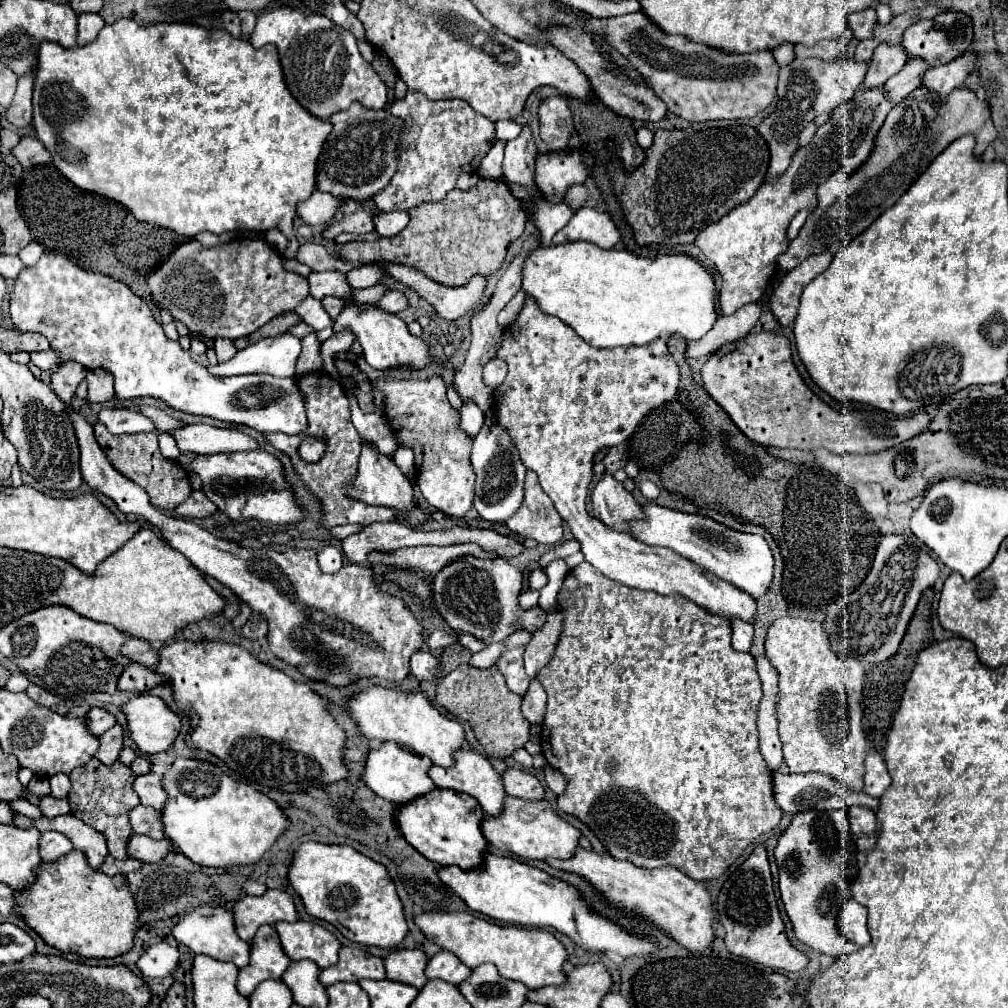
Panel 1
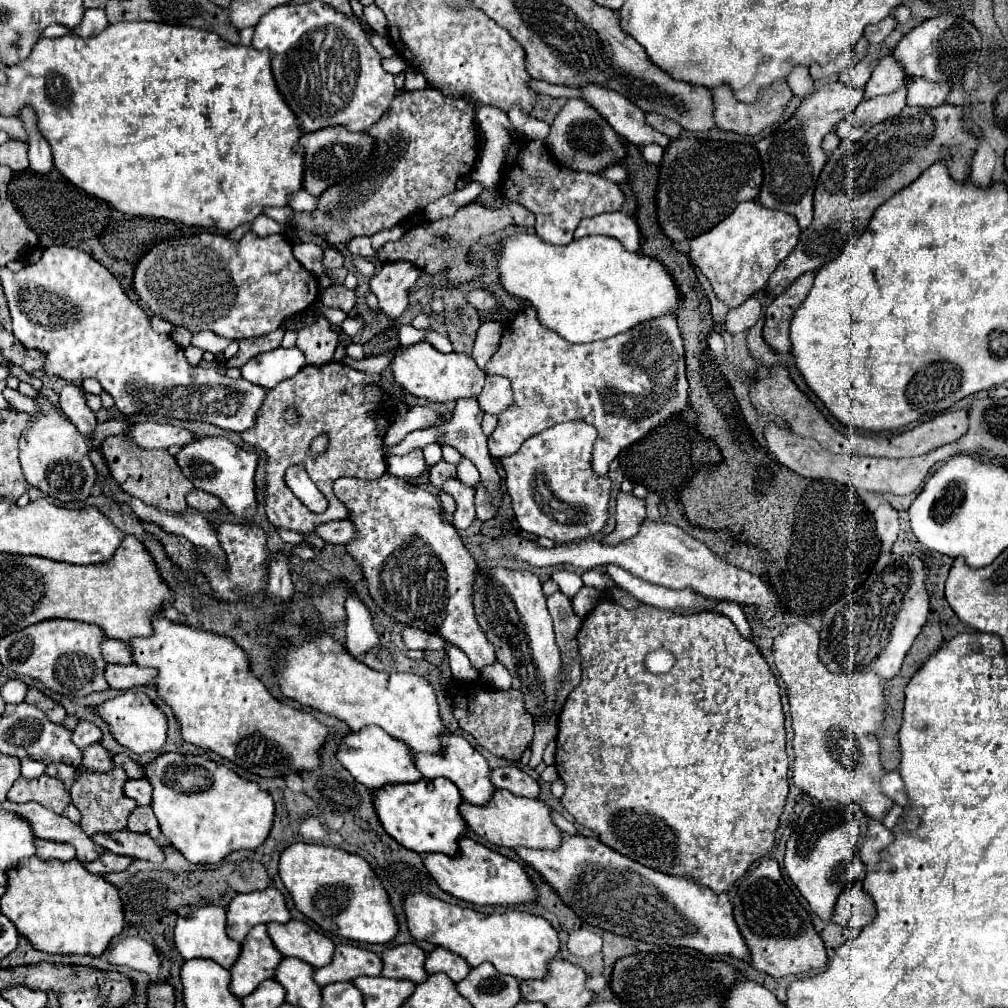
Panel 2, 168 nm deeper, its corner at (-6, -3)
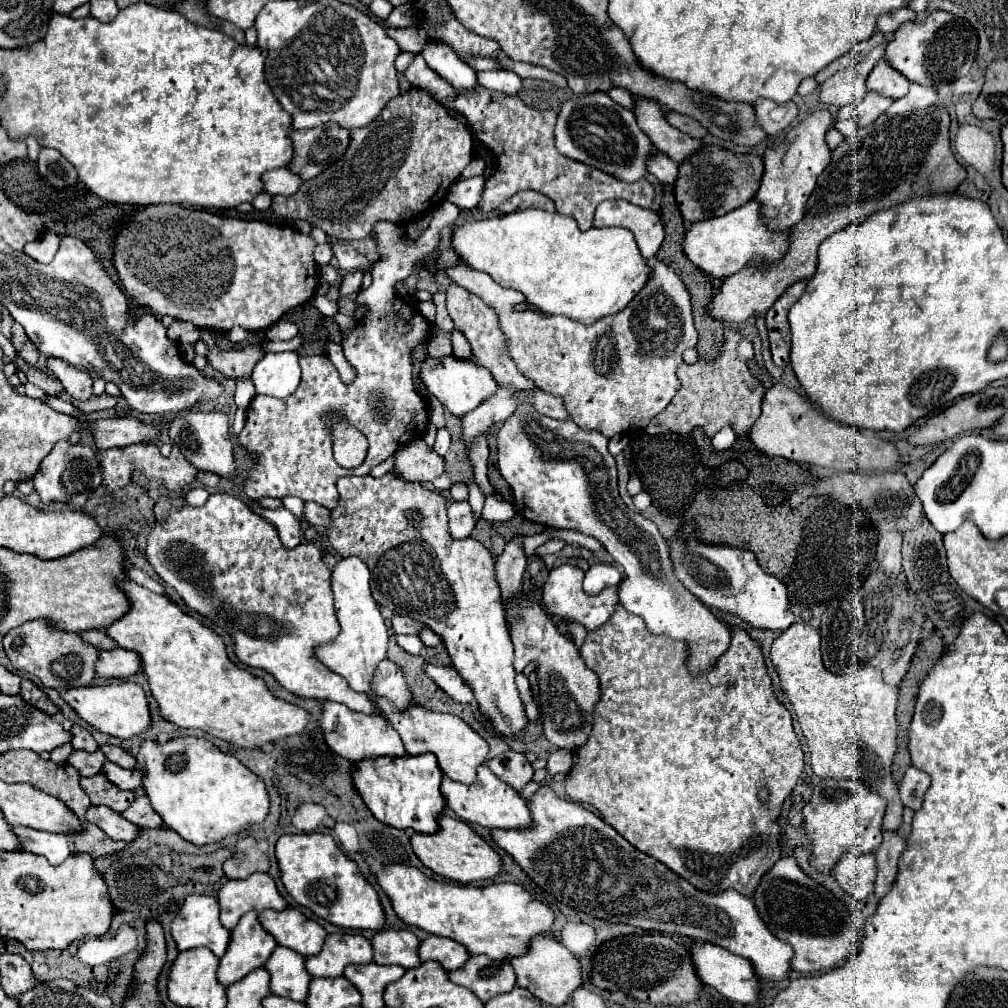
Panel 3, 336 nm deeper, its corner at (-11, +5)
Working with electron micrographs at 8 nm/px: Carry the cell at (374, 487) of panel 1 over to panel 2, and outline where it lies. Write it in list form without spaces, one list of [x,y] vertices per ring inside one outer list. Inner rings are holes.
[[[389,473],[381,475],[377,481],[337,479],[333,483],[333,493],[347,507],[349,521],[355,525],[355,537],[345,545],[345,551],[359,563],[369,595],[377,607],[397,623],[439,635],[447,643],[459,647],[477,671],[497,663],[495,645],[487,639],[485,631],[481,631],[473,609],[473,583],[479,561],[465,549],[459,533],[447,521],[441,501],[429,491],[417,489],[417,485]]]

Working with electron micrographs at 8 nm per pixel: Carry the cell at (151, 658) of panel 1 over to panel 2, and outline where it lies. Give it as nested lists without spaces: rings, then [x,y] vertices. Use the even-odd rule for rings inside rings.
[[[103,639],[101,641],[101,655],[103,655],[103,659],[107,663],[133,663],[129,647],[123,641]]]

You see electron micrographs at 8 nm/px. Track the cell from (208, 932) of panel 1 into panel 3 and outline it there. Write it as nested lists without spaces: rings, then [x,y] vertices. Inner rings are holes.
[[[188,895],[170,933],[180,951],[208,947],[216,957],[222,957],[230,945],[230,931],[220,923],[218,899],[208,895]]]

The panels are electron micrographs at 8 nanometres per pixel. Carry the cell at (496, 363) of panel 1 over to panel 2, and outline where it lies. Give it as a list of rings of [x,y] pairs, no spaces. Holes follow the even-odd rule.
[[[487,375],[485,389],[481,391],[481,397],[477,397],[477,401],[483,413],[499,415],[501,411],[509,409],[513,405],[513,391],[509,379],[499,375]]]

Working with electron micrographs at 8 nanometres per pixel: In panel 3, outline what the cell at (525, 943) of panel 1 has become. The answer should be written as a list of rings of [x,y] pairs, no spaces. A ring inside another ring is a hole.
[[[386,865],[384,871],[376,873],[376,877],[384,893],[390,897],[396,915],[406,925],[414,925],[432,935],[454,939],[462,943],[470,955],[488,955],[490,959],[500,959],[500,961],[506,957],[522,957],[528,953],[530,941],[536,935],[550,933],[554,919],[556,919],[554,911],[546,903],[534,899],[524,887],[516,883],[498,883],[498,885],[488,885],[488,887],[466,887],[458,883],[440,883],[440,881],[426,877],[422,871],[410,865]]]

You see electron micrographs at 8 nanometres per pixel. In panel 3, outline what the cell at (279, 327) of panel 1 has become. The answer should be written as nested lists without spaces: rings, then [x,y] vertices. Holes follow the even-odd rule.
[[[202,331],[202,341],[210,345],[208,361],[212,363],[212,367],[216,367],[220,373],[234,377],[234,379],[250,375],[256,361],[260,357],[264,357],[264,353],[266,353],[264,343],[248,345],[248,347],[238,349],[238,351],[212,351],[212,335],[208,331]]]

